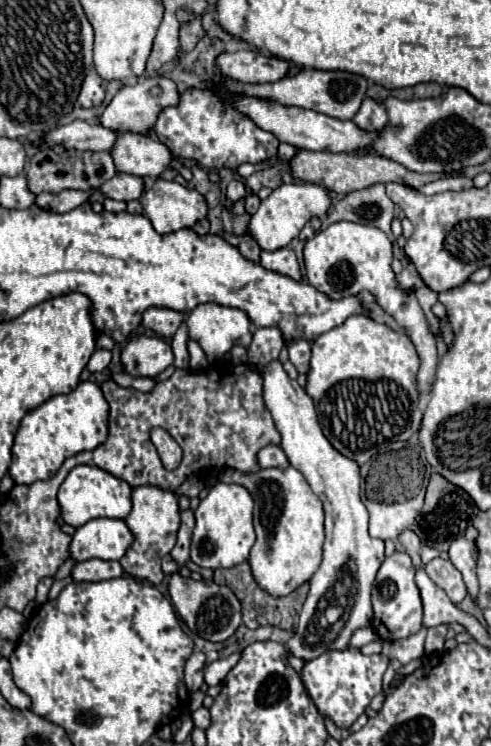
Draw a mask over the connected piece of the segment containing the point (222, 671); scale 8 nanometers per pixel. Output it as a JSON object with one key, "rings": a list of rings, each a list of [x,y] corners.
{"rings":[[[241,651],[233,653],[231,657],[227,659],[219,659],[219,661],[213,661],[205,667],[205,683],[207,685],[221,685],[221,681],[225,679],[225,675],[237,665],[237,661],[241,659]]]}

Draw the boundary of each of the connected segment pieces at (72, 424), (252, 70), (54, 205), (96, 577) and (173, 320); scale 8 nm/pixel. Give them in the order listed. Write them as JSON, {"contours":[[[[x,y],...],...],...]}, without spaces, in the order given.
{"contours":[[[[81,381],[75,391],[51,397],[21,419],[11,449],[11,479],[17,485],[29,485],[53,477],[67,457],[73,457],[81,451],[93,451],[107,439],[107,419],[109,405],[105,403],[99,385],[93,381]]],[[[249,49],[221,53],[217,57],[217,67],[223,75],[241,83],[275,83],[287,75],[291,63]]],[[[89,189],[89,191],[63,191],[59,195],[49,195],[49,193],[41,193],[37,195],[37,205],[41,209],[59,209],[59,213],[65,213],[65,211],[71,211],[75,207],[79,207],[81,203],[85,203],[91,195],[93,195],[95,189]]],[[[89,559],[89,561],[77,563],[71,571],[73,581],[105,581],[121,575],[123,575],[123,569],[119,561],[103,561],[103,559]]],[[[147,309],[141,317],[141,325],[155,331],[159,337],[171,337],[179,323],[183,321],[183,313],[173,311],[173,309]]]]}

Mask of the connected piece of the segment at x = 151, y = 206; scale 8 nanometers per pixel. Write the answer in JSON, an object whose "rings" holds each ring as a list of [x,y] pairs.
{"rings":[[[157,179],[139,201],[145,209],[145,217],[153,223],[157,233],[173,233],[193,227],[199,219],[207,217],[205,197],[177,181]]]}

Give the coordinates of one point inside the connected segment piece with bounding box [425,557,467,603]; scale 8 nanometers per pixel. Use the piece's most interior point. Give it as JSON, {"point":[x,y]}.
{"point":[441,571]}

